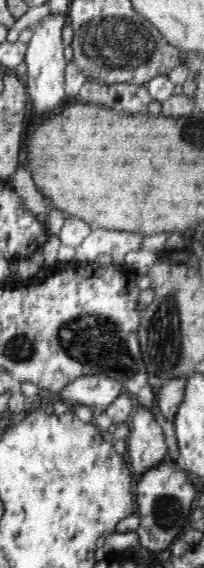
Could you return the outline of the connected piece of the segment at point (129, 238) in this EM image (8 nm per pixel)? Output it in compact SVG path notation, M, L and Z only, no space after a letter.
M92 228L91 233L75 248L76 263L90 264L98 254L107 254L112 258L112 265L128 269L124 256L130 250L139 250L143 238L130 232Z

